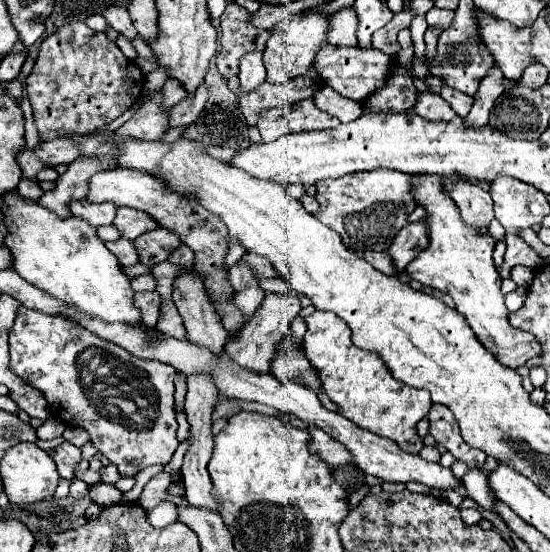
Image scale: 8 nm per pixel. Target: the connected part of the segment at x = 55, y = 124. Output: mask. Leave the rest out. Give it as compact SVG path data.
M84 22L64 24L48 36L26 78L39 142L68 134L88 134L110 124L140 100L142 88L144 74L140 68L104 32L94 32Z

